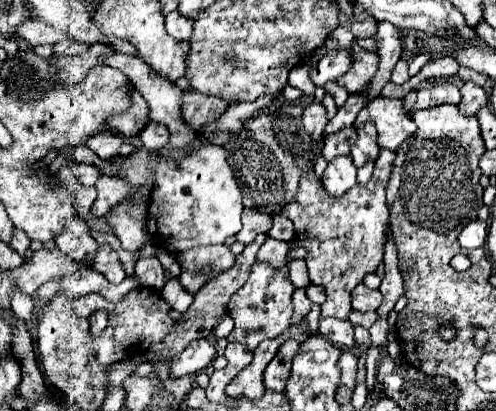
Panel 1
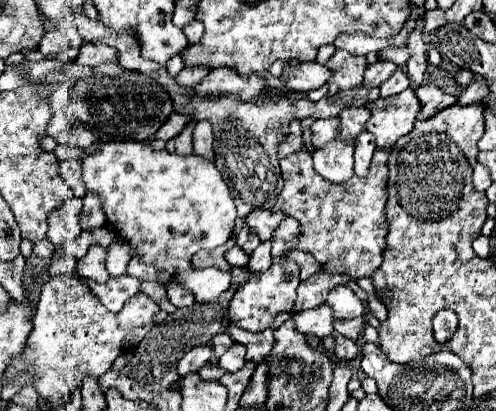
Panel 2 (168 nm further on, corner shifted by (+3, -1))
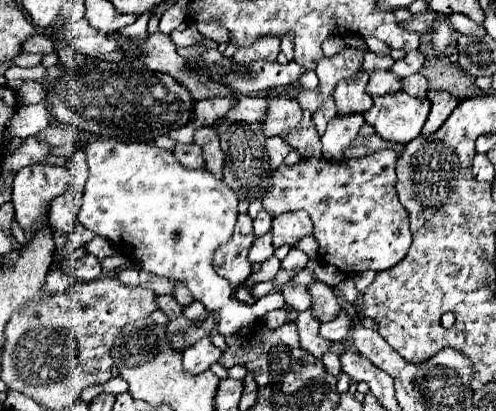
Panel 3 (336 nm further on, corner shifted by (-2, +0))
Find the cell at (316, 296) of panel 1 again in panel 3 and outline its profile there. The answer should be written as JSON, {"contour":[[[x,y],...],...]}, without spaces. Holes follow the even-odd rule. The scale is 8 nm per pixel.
{"contour":[[[301,271],[297,273],[297,277],[293,277],[293,281],[289,281],[289,285],[285,285],[285,289],[281,289],[281,295],[285,297],[285,303],[291,305],[297,311],[305,311],[311,307],[311,295],[307,293],[307,285],[315,281],[311,277],[309,271]]]}

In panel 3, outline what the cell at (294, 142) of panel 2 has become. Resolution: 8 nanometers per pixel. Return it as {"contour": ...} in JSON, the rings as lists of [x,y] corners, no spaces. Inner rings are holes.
{"contour":[[[271,137],[265,143],[265,151],[267,151],[267,157],[269,157],[269,165],[273,169],[277,169],[283,163],[285,155],[291,151],[291,147],[285,141],[281,141],[281,137]]]}

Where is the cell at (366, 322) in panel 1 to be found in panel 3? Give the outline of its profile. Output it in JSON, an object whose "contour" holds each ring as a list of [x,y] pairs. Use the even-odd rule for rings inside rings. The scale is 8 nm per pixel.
{"contour":[[[342,311],[329,323],[323,323],[319,333],[321,333],[321,337],[325,337],[329,341],[341,341],[349,335],[349,329],[351,329],[351,321],[347,314]]]}

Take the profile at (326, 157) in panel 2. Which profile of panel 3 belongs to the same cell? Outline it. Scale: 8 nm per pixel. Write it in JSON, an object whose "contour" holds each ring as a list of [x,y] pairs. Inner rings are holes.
{"contour":[[[357,113],[355,115],[337,115],[333,121],[329,121],[327,131],[321,137],[325,157],[333,161],[341,161],[343,151],[353,143],[363,123],[365,123],[363,115],[357,115]]]}

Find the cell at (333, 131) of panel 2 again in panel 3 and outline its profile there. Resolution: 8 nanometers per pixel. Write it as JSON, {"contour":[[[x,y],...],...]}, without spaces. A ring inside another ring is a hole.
{"contour":[[[333,99],[325,101],[325,105],[321,105],[321,109],[317,109],[317,111],[313,113],[313,121],[315,121],[315,127],[317,127],[319,135],[325,133],[327,123],[329,123],[335,115],[337,115],[337,107],[335,107],[335,101],[333,101]]]}

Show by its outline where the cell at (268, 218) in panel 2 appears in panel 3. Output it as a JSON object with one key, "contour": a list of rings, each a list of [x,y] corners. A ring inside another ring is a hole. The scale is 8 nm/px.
{"contour":[[[305,211],[285,213],[273,219],[273,245],[295,247],[303,237],[313,235],[313,223]]]}

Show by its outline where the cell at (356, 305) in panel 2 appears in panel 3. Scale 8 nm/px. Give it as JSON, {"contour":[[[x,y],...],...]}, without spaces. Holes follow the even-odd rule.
{"contour":[[[313,281],[313,285],[309,285],[309,293],[313,295],[311,313],[313,313],[313,317],[317,317],[317,321],[327,323],[341,311],[337,297],[333,295],[329,285],[325,285],[321,281]]]}

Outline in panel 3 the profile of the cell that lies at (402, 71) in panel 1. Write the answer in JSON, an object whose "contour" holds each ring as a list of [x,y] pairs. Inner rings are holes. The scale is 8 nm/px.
{"contour":[[[375,71],[371,73],[371,79],[367,83],[367,93],[371,97],[381,97],[389,93],[397,93],[401,89],[401,83],[397,81],[397,75],[391,71]]]}

